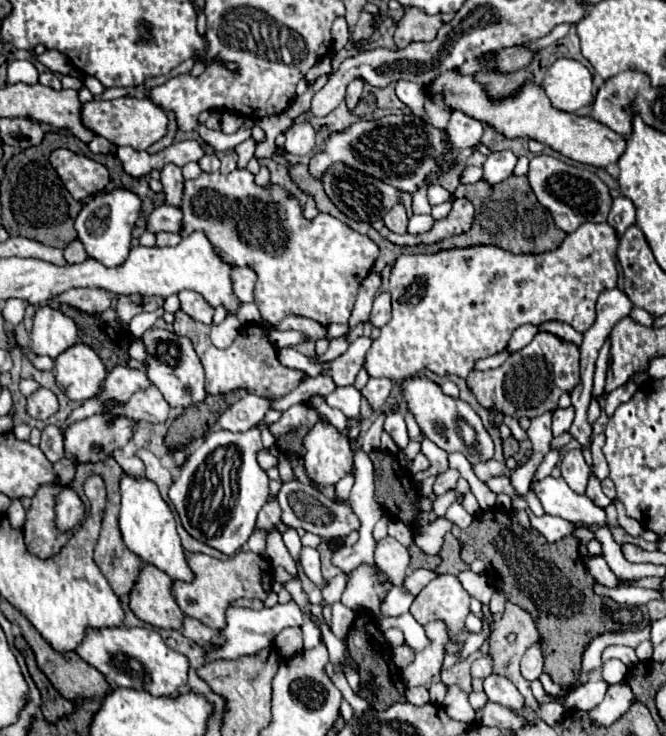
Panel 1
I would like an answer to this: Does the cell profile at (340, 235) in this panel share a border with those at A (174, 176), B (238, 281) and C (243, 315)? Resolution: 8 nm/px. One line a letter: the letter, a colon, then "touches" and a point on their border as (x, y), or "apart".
A: touches (182, 192)
B: touches (254, 281)
C: touches (258, 309)

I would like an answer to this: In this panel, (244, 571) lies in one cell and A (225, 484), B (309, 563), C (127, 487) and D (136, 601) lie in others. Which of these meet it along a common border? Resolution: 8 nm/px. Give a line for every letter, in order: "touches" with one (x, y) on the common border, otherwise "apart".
A: touches (237, 552)
B: apart
C: touches (191, 571)
D: touches (175, 599)

